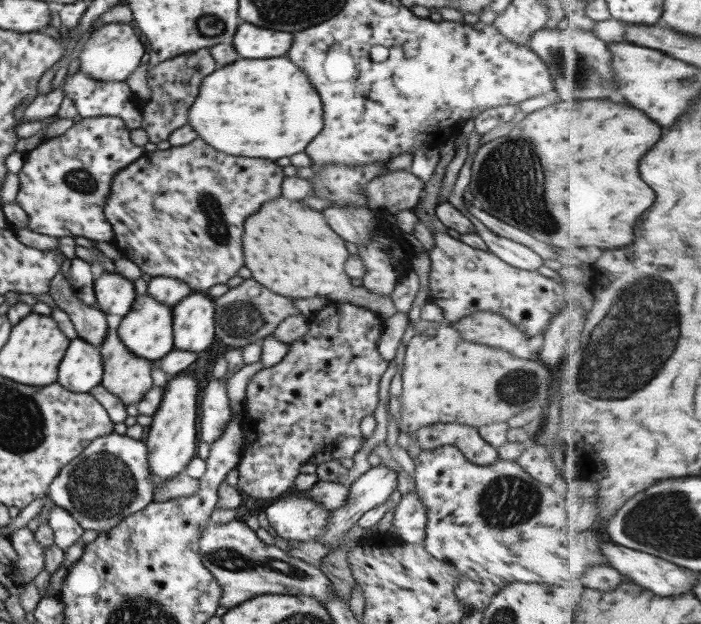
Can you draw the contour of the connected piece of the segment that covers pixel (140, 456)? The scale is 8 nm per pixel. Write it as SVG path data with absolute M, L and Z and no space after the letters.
M111 431L87 444L78 456L61 468L45 495L55 506L69 512L82 530L101 533L150 503L154 490L151 478L145 444Z

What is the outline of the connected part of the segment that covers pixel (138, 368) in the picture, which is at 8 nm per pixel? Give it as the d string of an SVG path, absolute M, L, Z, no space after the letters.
M106 315L106 335L103 337L98 349L103 363L100 385L107 392L117 396L124 405L128 405L139 402L145 392L152 387L151 377L149 377L151 361L135 356L122 345L117 336L117 327L121 319L122 317L117 315Z

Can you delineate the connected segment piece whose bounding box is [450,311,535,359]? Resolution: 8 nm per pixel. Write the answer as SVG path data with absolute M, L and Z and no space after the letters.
M473 312L471 316L462 316L451 322L450 326L461 334L463 340L501 348L517 358L535 356L527 345L528 336L496 312Z

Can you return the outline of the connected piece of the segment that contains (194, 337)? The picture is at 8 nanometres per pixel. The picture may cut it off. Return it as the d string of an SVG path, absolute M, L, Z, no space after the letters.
M190 292L171 308L173 349L201 352L214 335L214 302L204 292Z

